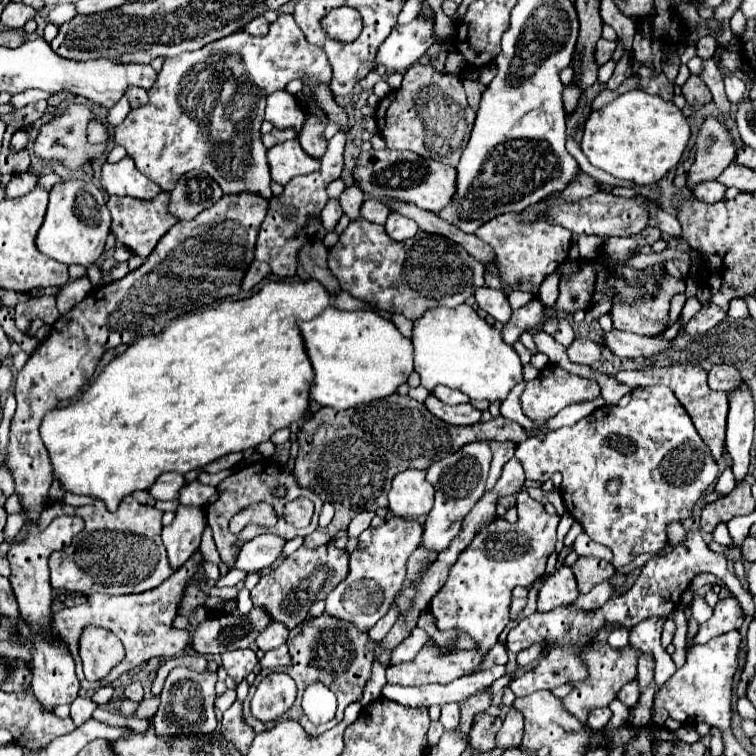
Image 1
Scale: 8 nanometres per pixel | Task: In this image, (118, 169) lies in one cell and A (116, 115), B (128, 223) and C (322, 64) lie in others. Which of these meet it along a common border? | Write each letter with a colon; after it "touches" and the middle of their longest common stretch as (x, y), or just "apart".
A: apart
B: touches (135, 197)
C: touches (143, 173)

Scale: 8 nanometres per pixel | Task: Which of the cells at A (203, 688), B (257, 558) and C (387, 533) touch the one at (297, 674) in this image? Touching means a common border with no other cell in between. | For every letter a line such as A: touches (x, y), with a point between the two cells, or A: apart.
A: apart
B: apart
C: touches (346, 621)

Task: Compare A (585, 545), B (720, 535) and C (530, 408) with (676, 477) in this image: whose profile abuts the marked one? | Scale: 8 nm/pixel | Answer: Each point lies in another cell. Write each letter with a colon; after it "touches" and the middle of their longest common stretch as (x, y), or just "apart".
A: touches (600, 544)
B: apart
C: touches (538, 435)

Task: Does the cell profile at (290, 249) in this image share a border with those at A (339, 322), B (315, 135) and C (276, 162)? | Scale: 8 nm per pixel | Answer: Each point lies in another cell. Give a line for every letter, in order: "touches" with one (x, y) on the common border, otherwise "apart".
A: apart
B: touches (326, 150)
C: touches (304, 174)

